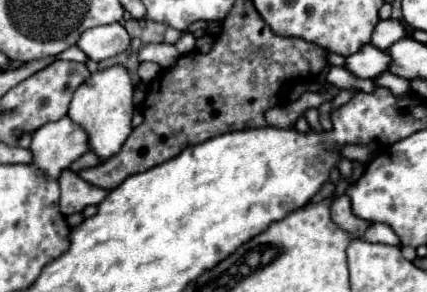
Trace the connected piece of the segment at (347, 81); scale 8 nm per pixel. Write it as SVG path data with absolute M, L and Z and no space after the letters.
M333 66L329 72L327 72L327 82L335 84L337 88L341 90L347 90L347 88L353 88L353 90L359 90L363 88L365 92L373 92L377 86L375 82L371 80L363 80L351 72L347 72L344 67Z

